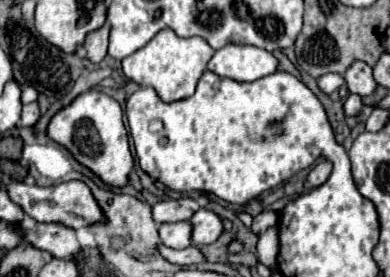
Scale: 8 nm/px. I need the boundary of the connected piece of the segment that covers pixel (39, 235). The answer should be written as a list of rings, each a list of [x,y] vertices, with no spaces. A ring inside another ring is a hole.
[[[28,224],[28,236],[24,242],[50,252],[54,258],[76,258],[80,252],[80,244],[76,240],[76,232],[70,228],[60,228],[60,224]]]

